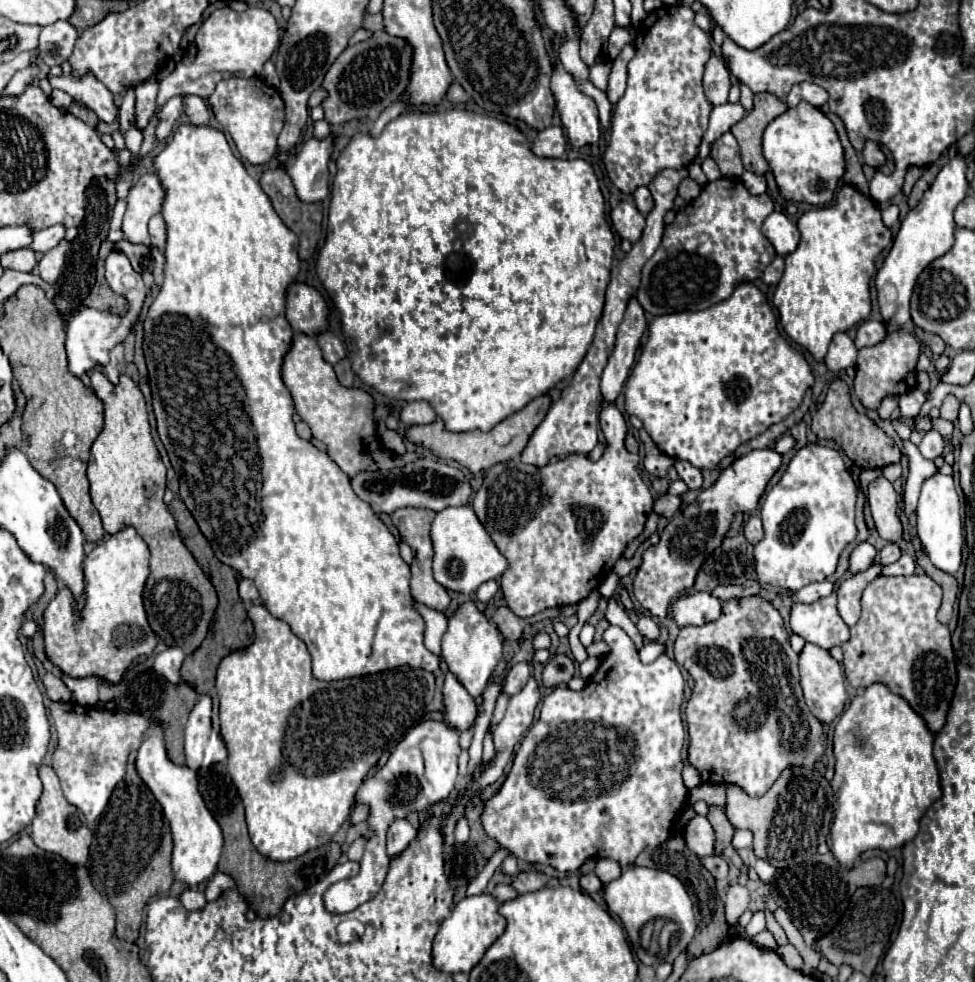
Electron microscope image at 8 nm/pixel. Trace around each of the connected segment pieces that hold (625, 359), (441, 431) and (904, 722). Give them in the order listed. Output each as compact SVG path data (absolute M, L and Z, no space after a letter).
M633 297L627 303L625 317L617 329L615 349L613 349L613 353L607 361L607 367L603 371L603 377L601 377L601 393L603 393L605 401L615 401L619 391L623 389L623 383L629 377L629 371L633 367L635 351L643 337L645 327L647 327L645 311Z
M549 393L539 395L527 407L523 407L521 411L517 411L511 417L503 419L499 425L495 425L487 433L483 433L483 431L453 433L453 431L447 431L443 419L437 417L437 421L433 421L429 425L413 425L413 427L409 427L407 439L411 439L419 447L431 449L441 459L453 459L453 461L461 463L463 467L467 467L471 473L477 473L477 471L485 471L485 469L489 469L489 467L493 467L497 463L521 457L521 451L525 451L525 443L529 443L529 439L531 439L533 431L539 427L541 419L545 419L549 405L551 405L551 395Z
M885 683L863 687L853 697L851 705L843 711L835 725L833 751L835 751L835 777L831 781L835 793L835 813L827 845L845 869L851 869L857 857L867 849L895 849L911 841L919 831L919 819L941 797L939 771L933 757L935 735L925 727L925 719L901 699L893 695Z

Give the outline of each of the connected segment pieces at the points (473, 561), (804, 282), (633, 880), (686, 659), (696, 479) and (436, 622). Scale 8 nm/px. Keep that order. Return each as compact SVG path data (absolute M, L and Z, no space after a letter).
M469 505L463 507L447 507L445 511L437 513L431 525L431 539L433 539L433 577L445 589L469 595L481 583L489 579L497 579L509 567L507 559L501 555L485 527L479 523L475 511Z
M841 185L835 197L835 205L817 207L803 213L797 221L801 241L793 253L785 257L785 273L777 285L773 305L779 309L779 319L785 333L805 347L815 359L823 361L827 347L835 333L847 331L855 323L869 317L869 281L875 275L875 259L893 241L889 227L881 219L881 207L853 185Z
M629 865L623 875L615 881L611 881L607 887L605 887L605 903L607 903L607 909L611 915L615 915L617 919L623 923L629 939L631 939L631 945L635 947L635 951L641 951L643 957L639 955L639 959L647 965L657 965L659 959L649 955L641 943L639 943L639 933L641 933L641 927L647 923L647 921L653 921L657 917L663 917L663 919L671 919L679 925L679 939L677 939L677 945L675 945L675 957L681 949L687 947L687 943L691 941L693 933L695 933L695 917L693 917L693 903L683 887L683 883L673 877L671 873L667 871L659 871L659 869L649 869L649 867L635 867L635 865Z
M739 597L739 599L729 599L723 603L723 613L717 621L701 625L701 627L683 627L675 639L675 661L679 665L683 665L689 675L695 679L695 687L691 691L691 699L685 707L685 719L687 719L687 727L689 727L689 763L699 771L701 781L703 783L733 783L737 787L741 787L747 795L751 797L761 797L765 795L765 791L769 791L769 787L777 781L777 775L781 775L781 771L789 769L789 767L813 767L819 757L817 757L817 741L823 735L823 727L819 723L819 719L809 711L809 707L803 701L803 693L801 693L801 685L799 685L799 671L797 671L797 653L791 649L789 645L789 631L785 629L783 617L779 615L779 611L765 599L761 597Z
M677 459L675 469L677 469L679 477L689 485L689 489L699 489L703 485L703 471L693 467L691 463L687 463L683 459Z
M417 603L417 609L419 609L425 623L424 645L429 647L432 653L440 655L442 637L448 626L448 619L441 611L429 609L429 607L419 605L419 603Z

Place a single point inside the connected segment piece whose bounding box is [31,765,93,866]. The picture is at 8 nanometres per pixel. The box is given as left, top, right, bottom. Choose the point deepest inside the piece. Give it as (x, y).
(57, 828)

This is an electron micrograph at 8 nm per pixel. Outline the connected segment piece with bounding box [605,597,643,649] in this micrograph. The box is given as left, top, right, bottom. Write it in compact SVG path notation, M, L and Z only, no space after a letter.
M611 597L611 599L609 599L609 603L607 603L605 619L607 619L611 625L621 627L621 629L631 637L631 641L635 643L635 647L637 647L637 649L641 649L641 647L643 647L643 637L639 635L639 631L637 631L635 623L629 619L629 615L625 613L625 609L619 605L619 601L617 601L615 597Z

